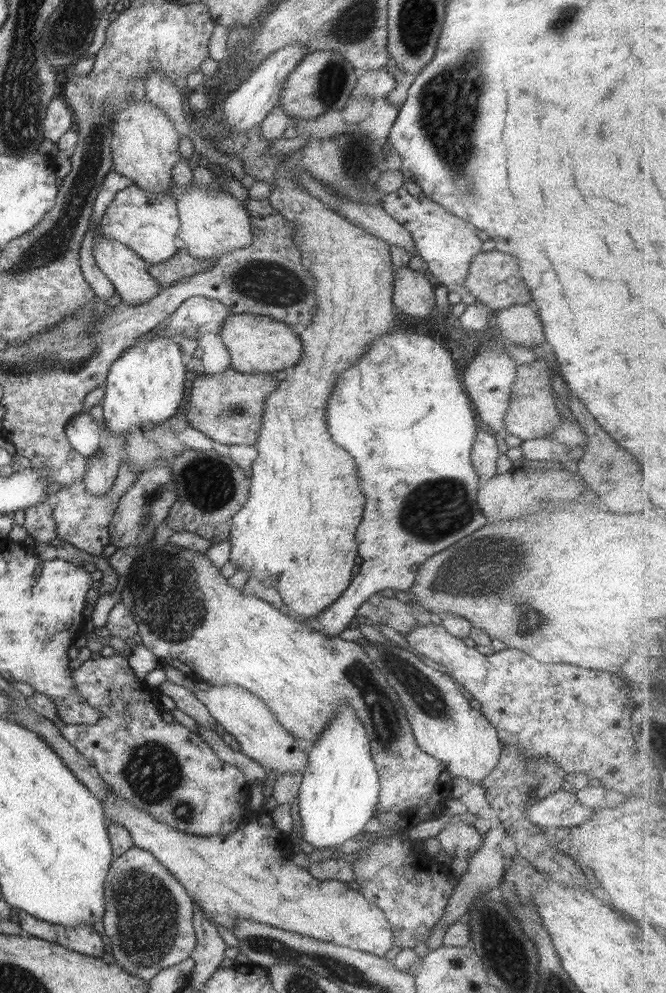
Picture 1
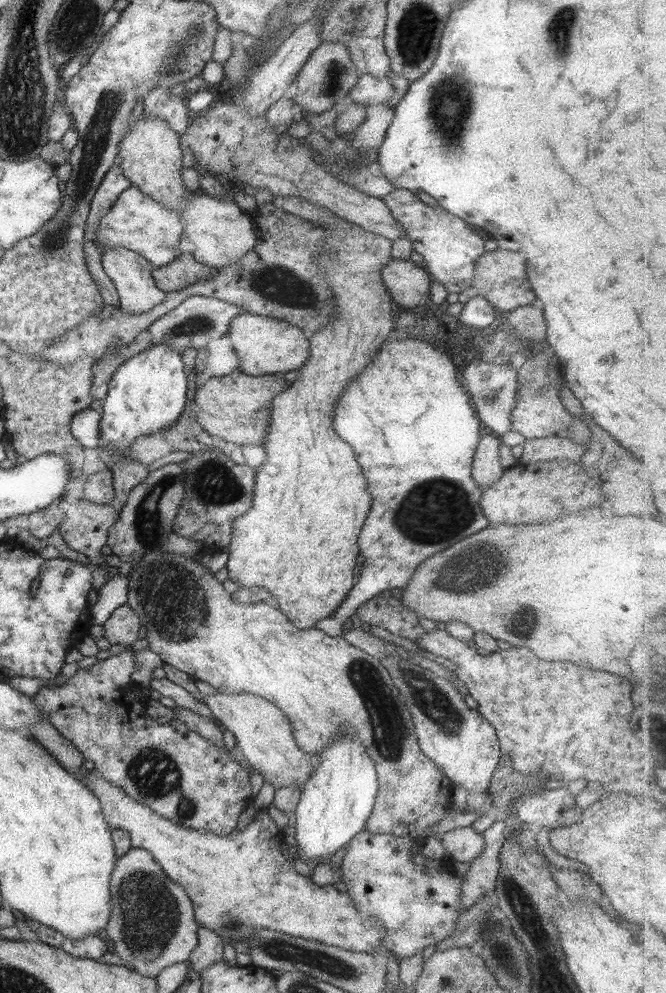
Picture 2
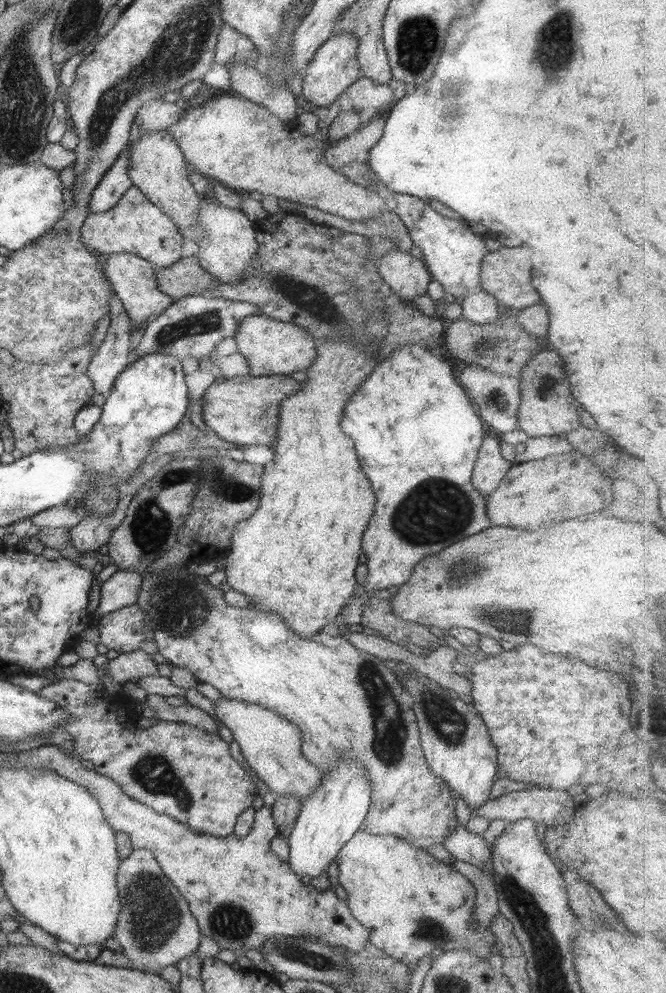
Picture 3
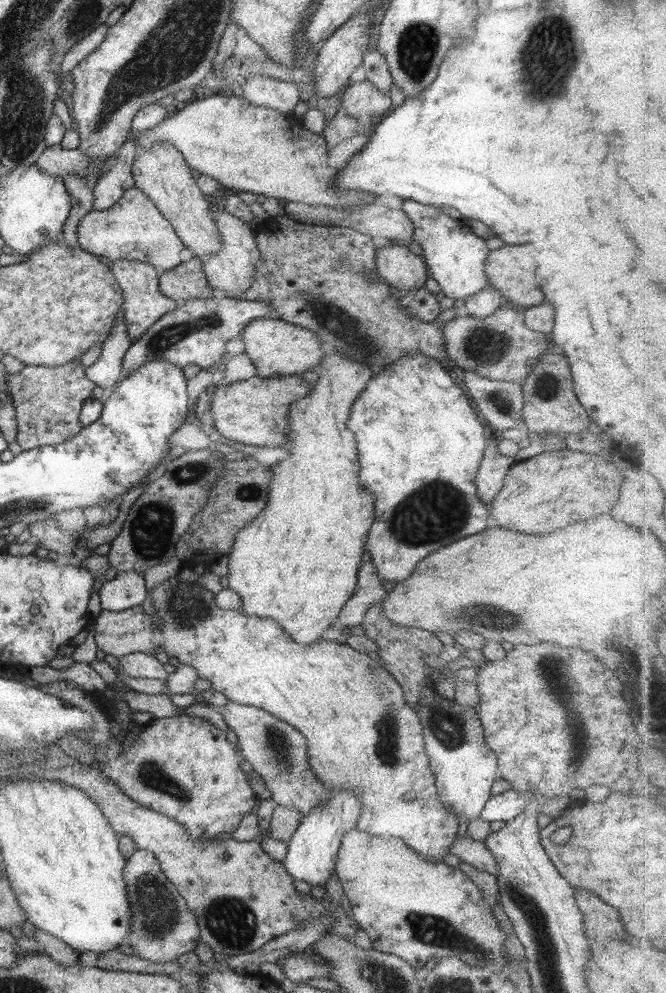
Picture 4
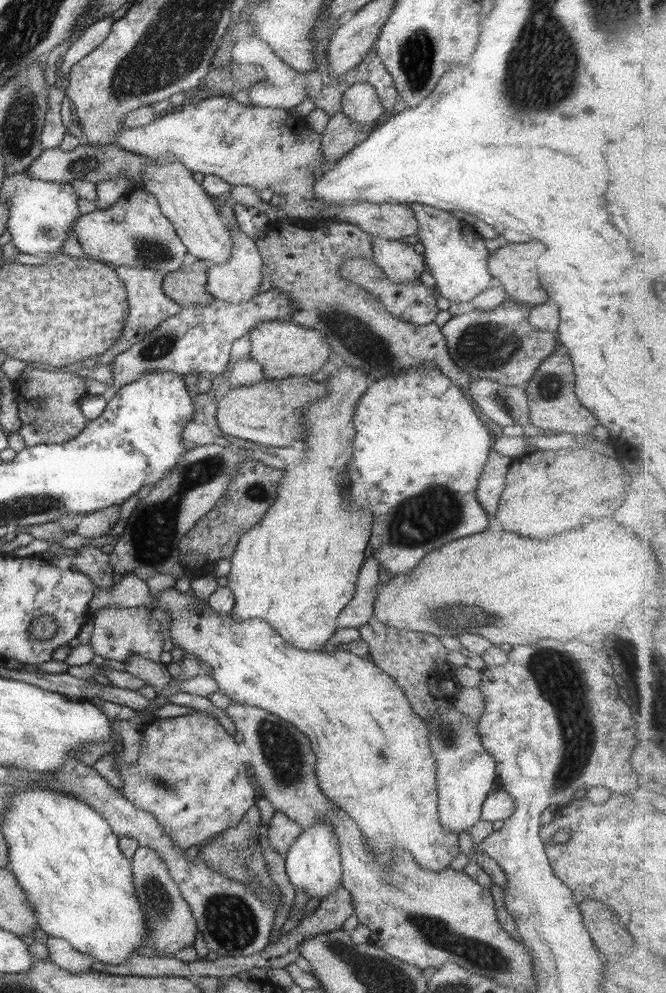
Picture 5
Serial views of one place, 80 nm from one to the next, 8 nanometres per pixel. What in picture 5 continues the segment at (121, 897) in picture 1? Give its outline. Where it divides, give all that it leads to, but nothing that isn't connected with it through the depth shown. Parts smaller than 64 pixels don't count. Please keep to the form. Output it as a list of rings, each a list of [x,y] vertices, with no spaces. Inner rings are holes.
[[[143,846],[135,850],[130,862],[135,894],[146,918],[148,934],[146,944],[143,945],[149,946],[155,952],[161,952],[157,954],[158,957],[163,957],[163,954],[173,956],[174,952],[184,946],[192,945],[197,932],[196,922],[188,904],[182,899],[178,886],[169,876],[167,865],[155,851]]]

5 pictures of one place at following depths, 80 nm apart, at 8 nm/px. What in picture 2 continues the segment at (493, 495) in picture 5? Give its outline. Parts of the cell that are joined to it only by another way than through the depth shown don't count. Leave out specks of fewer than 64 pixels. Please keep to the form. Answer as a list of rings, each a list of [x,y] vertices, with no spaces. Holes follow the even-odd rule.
[[[483,435],[473,453],[471,476],[482,490],[493,484],[504,473],[504,468],[499,462],[499,445],[498,436]]]

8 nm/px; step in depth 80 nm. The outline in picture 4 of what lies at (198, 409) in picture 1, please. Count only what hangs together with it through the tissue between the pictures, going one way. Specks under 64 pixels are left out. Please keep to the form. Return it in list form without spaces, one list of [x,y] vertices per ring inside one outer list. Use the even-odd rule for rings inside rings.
[[[298,375],[271,378],[252,376],[247,380],[213,389],[211,400],[212,425],[221,436],[253,446],[284,446],[288,442],[288,408],[312,391],[312,386]]]

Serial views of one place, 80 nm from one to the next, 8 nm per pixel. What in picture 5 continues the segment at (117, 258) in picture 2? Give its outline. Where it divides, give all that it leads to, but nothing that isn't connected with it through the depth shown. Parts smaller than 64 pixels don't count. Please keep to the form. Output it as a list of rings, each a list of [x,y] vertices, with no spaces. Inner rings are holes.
[[[117,266],[114,271],[123,281],[126,288],[126,301],[128,304],[125,316],[126,321],[121,336],[107,351],[102,355],[98,355],[96,365],[111,363],[120,352],[127,350],[132,344],[143,340],[155,328],[159,327],[163,320],[177,314],[182,309],[175,301],[164,295],[162,291],[162,278],[164,275],[161,273],[150,268],[129,268],[128,266]]]

